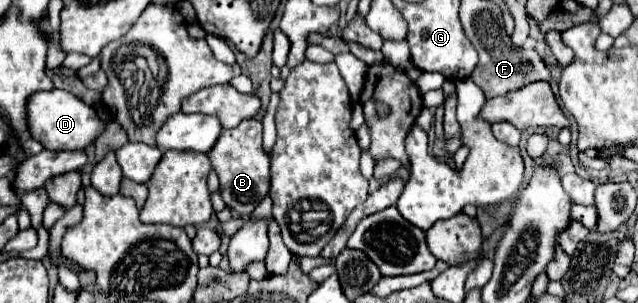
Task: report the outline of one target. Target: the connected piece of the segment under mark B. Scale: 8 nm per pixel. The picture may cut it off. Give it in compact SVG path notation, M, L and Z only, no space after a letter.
M245 119L235 129L223 131L215 147L209 151L209 159L219 175L221 197L225 205L239 215L251 215L271 187L271 159L263 149L261 119Z

